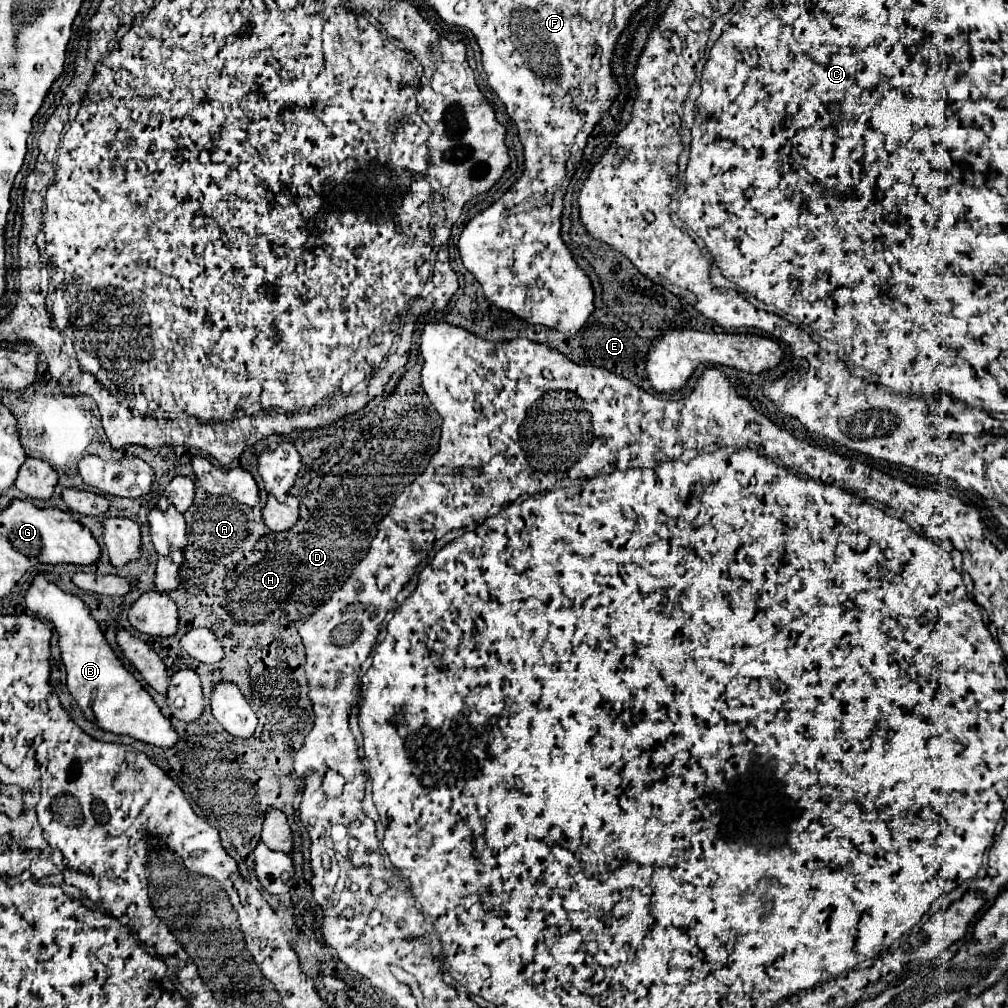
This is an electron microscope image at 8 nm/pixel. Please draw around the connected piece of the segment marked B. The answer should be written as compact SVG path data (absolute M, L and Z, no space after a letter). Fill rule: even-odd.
M39 574L27 590L25 604L37 618L43 618L55 626L59 634L59 650L67 670L67 688L87 720L91 720L105 732L125 734L159 748L171 748L179 742L179 736L173 730L171 722L161 714L161 710L145 692L145 688L137 682L137 678L115 656L97 620L91 616L87 604L81 598L63 592L59 586L47 582ZM91 692L97 694L93 702Z

